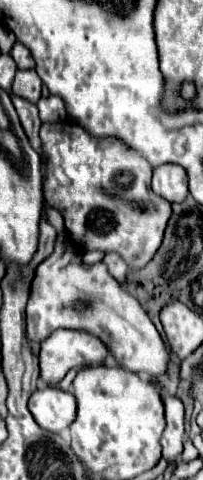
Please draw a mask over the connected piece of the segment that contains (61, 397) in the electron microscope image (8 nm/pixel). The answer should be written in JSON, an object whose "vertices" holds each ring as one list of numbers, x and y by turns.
{"vertices":[[40,387,30,397,30,413,40,427,60,433,76,419,76,399,60,387]]}

